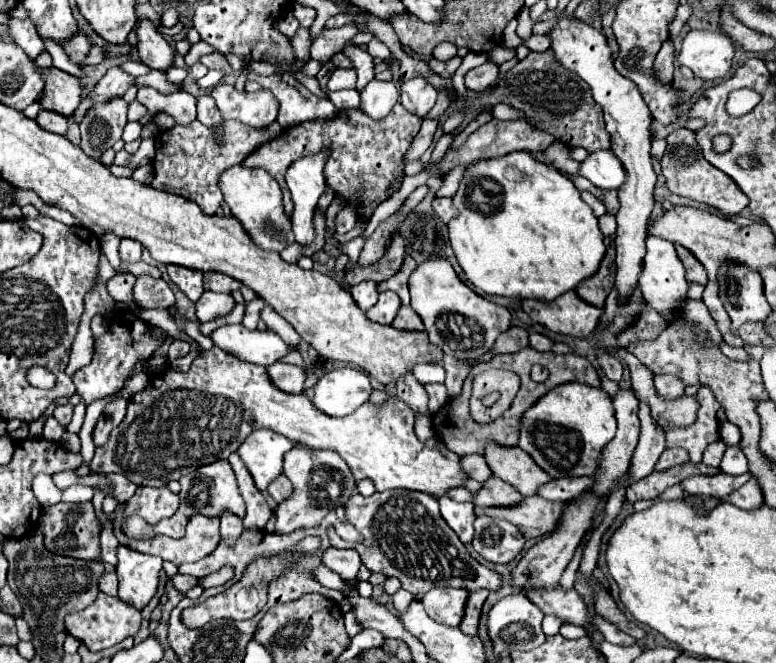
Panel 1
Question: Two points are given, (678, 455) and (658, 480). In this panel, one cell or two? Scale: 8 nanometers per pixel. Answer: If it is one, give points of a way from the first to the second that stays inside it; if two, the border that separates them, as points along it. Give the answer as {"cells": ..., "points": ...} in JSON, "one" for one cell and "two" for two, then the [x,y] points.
{"cells":"two","points":[[655,470],[666,471],[666,469],[671,469],[672,467],[677,467],[678,465],[683,465],[684,463],[689,462]]}

